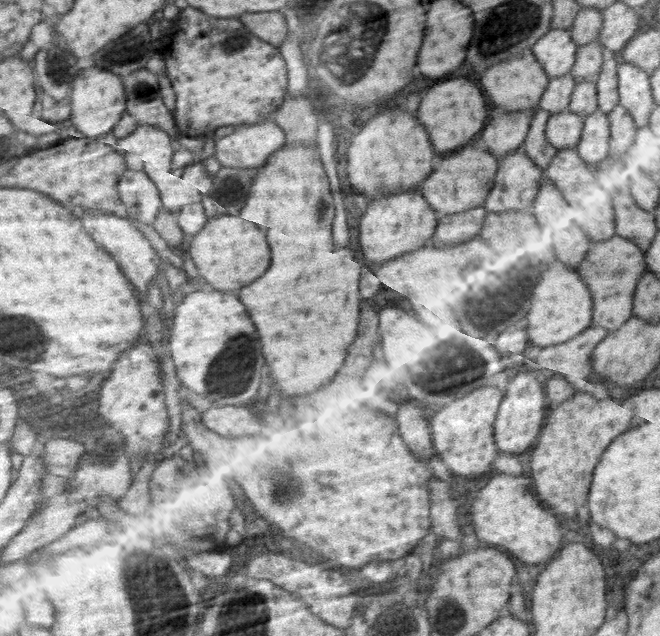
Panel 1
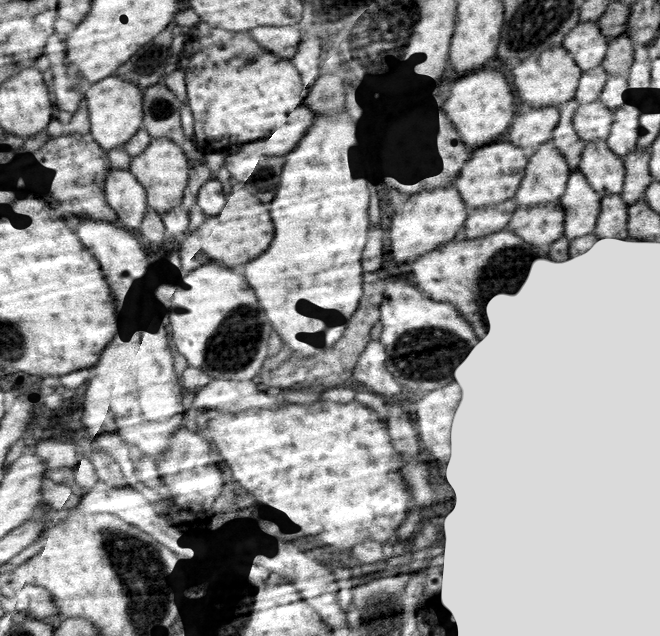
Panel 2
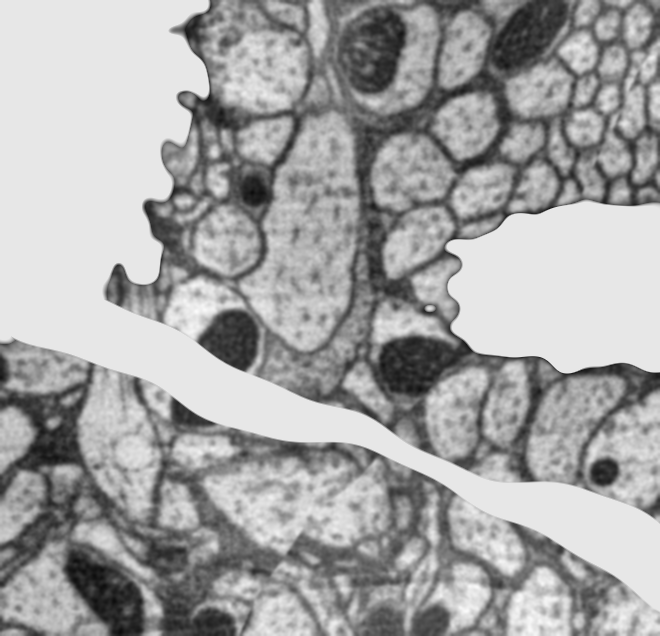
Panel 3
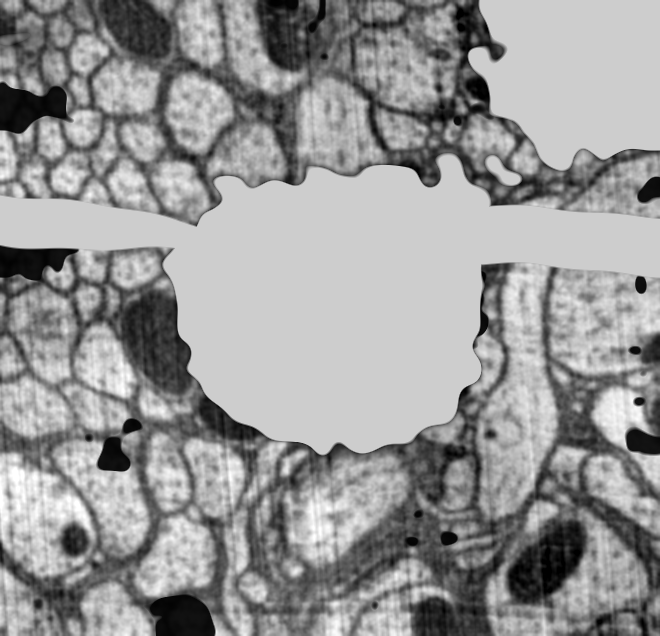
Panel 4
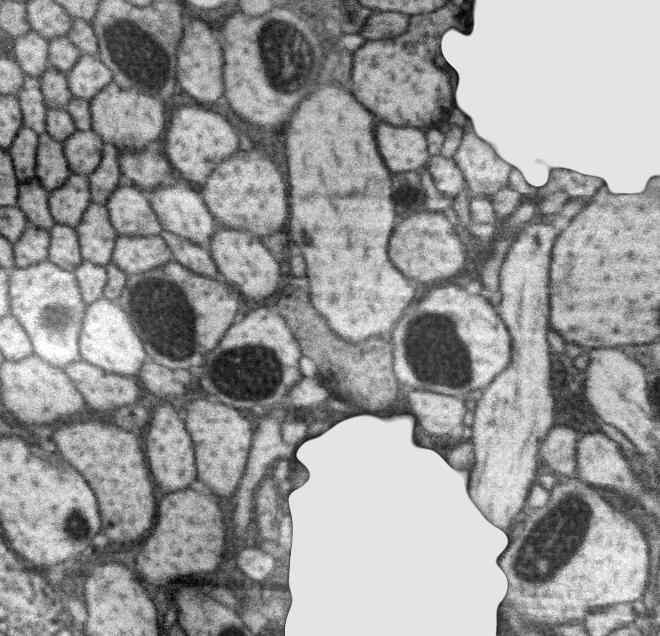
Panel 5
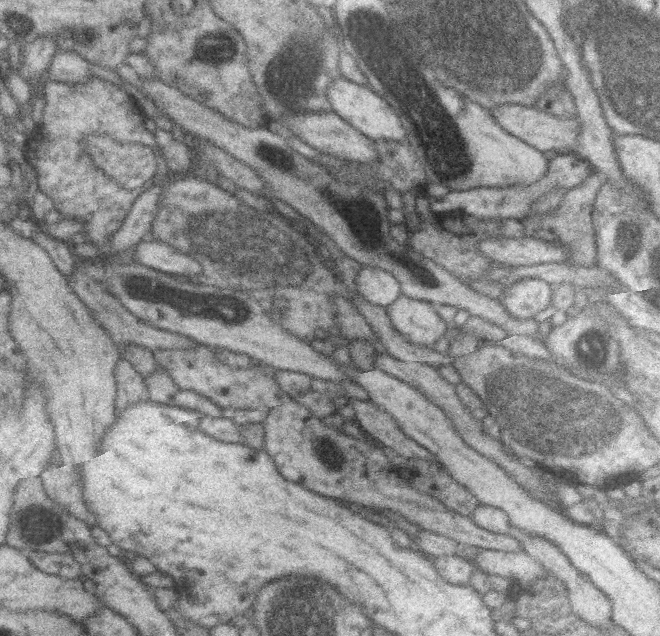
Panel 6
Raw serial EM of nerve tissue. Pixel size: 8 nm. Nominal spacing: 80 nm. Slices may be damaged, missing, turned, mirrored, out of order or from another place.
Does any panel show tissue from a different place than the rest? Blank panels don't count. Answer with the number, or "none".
6

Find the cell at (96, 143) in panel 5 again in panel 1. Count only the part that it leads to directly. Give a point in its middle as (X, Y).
(564, 129)

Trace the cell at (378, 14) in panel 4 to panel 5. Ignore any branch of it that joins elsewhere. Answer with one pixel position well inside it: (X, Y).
(389, 25)

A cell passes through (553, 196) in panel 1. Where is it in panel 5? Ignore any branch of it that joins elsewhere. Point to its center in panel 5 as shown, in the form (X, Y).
(94, 234)

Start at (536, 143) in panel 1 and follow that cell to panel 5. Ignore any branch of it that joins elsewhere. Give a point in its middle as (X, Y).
(102, 181)

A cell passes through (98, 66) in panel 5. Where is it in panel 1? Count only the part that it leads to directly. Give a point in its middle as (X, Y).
(557, 50)

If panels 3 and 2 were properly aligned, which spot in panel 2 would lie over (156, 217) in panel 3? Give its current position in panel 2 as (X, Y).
(146, 240)

